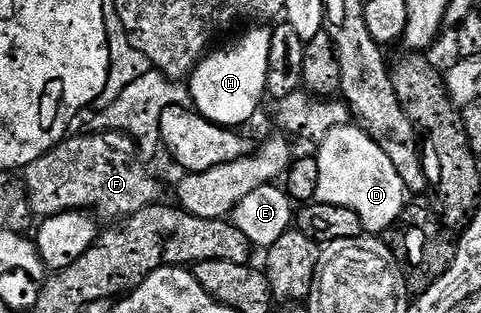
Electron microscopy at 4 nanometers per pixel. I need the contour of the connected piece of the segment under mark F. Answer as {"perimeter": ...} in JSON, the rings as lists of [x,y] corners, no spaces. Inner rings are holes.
{"perimeter":[[[91,131],[85,134],[85,137],[69,136],[34,163],[24,166],[22,180],[28,189],[28,202],[37,218],[95,211],[101,218],[127,219],[147,205],[157,204],[156,181],[148,174],[149,166],[141,160],[137,144],[129,136]]]}

